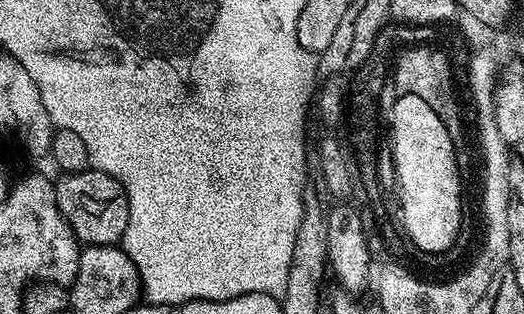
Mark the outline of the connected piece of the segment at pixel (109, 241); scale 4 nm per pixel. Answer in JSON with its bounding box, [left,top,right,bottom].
[62,168,129,246]

